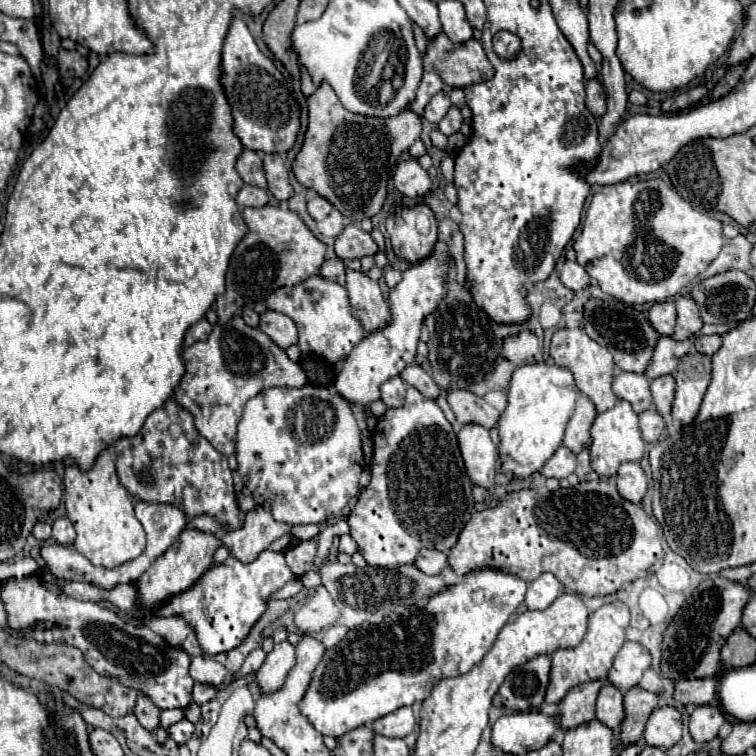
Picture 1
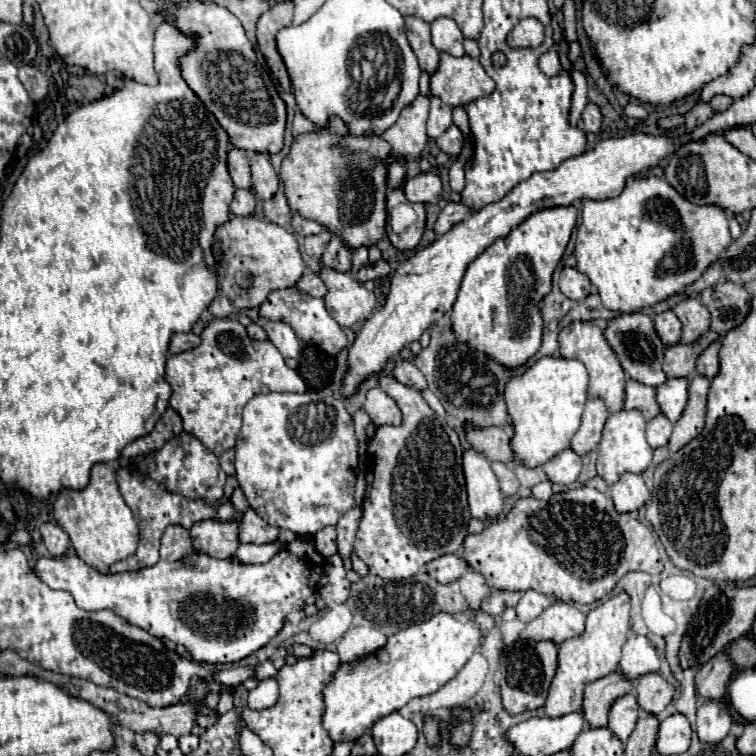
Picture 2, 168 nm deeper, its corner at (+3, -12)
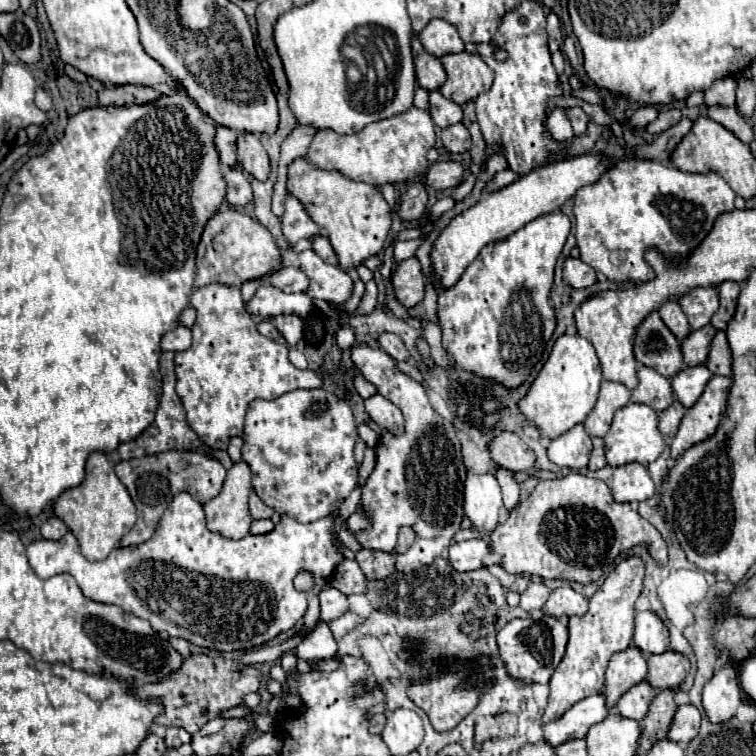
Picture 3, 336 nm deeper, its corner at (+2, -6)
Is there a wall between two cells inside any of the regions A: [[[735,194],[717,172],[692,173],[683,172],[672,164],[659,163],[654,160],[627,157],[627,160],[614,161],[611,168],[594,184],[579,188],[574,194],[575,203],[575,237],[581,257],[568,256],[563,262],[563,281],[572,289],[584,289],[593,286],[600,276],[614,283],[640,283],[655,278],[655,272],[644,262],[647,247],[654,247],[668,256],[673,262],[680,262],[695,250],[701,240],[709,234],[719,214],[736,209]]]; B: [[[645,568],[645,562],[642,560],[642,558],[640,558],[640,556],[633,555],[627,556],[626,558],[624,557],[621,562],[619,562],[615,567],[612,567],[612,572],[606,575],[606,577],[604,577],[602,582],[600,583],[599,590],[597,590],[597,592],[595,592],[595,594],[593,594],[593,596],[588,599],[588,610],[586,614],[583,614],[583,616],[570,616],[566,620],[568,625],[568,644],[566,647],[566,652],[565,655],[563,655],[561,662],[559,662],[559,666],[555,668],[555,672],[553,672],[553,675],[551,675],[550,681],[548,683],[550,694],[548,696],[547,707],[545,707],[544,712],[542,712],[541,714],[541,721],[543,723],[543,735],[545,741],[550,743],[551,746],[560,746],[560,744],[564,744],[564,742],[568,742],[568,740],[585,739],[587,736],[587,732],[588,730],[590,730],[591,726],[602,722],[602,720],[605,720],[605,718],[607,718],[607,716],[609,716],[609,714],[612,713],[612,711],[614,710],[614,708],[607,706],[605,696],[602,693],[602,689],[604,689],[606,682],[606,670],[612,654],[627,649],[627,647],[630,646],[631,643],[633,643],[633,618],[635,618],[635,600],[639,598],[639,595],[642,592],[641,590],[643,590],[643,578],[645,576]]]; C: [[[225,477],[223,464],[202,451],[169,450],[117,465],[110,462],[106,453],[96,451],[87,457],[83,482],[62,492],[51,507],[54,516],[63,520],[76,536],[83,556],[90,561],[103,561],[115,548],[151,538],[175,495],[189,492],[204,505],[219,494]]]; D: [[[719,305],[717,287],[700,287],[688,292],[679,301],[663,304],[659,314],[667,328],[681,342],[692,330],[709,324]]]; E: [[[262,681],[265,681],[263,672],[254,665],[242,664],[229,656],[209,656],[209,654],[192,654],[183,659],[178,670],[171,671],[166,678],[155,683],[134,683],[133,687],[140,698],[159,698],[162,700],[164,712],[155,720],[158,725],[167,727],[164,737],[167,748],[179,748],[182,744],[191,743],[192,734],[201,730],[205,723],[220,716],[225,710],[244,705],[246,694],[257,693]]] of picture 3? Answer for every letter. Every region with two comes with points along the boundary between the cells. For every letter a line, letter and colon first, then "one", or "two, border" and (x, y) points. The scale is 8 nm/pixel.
A: two, border (579, 258), (587, 263), (599, 276)
B: two, border (601, 692), (598, 691), (583, 697), (560, 717), (543, 724)
C: two, border (114, 465), (115, 475), (128, 491), (136, 514), (136, 520), (119, 540), (120, 546)
D: two, border (678, 301), (678, 305), (692, 329)
E: two, border (167, 727), (171, 725), (182, 727), (191, 735)

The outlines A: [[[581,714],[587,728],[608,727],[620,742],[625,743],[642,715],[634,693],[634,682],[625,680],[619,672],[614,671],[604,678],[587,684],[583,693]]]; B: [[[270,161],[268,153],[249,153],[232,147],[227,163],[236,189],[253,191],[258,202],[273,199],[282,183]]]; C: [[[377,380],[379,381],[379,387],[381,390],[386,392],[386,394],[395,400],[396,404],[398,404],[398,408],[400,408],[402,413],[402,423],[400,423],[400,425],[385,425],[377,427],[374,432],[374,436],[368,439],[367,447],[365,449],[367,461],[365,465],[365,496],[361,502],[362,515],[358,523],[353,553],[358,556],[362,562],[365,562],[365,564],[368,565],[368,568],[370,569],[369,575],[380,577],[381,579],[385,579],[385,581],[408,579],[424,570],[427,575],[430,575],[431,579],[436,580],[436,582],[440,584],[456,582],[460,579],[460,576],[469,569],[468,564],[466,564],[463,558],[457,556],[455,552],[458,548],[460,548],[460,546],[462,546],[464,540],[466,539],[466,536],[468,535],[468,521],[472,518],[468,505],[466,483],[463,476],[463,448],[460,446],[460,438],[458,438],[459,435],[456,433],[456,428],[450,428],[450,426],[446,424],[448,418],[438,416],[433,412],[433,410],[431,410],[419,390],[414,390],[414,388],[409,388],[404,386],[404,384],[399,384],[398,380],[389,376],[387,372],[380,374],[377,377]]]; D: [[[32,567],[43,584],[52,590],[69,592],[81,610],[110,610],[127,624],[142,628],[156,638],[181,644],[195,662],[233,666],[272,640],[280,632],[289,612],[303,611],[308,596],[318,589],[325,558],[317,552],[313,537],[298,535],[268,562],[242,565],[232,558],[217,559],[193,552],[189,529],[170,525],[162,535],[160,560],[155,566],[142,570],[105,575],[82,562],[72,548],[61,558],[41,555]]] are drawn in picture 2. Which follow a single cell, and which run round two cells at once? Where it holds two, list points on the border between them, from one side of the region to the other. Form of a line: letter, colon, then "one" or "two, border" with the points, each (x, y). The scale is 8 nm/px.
A: two, border (633, 692), (624, 693), (611, 705), (607, 712), (607, 726)
B: two, border (249, 153), (248, 160), (253, 190)
C: two, border (454, 553), (445, 553), (432, 559), (424, 569)
D: one

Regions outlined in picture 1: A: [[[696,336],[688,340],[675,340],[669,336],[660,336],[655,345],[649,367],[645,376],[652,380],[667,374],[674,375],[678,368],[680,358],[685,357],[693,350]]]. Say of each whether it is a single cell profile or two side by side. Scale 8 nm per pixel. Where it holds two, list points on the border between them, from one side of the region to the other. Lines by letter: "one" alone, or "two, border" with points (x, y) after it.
A: one

